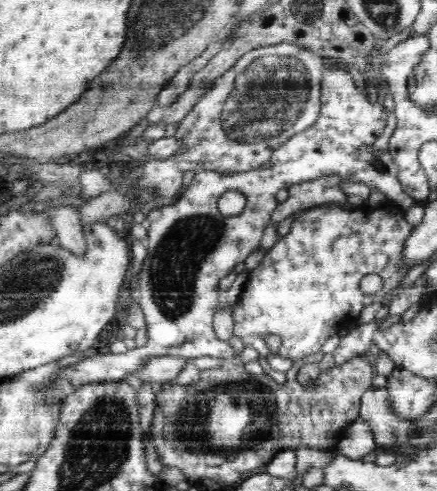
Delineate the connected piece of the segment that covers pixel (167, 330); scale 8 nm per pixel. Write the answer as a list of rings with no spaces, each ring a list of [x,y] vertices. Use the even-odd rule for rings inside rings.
[[[327,60],[322,79],[320,80],[320,110],[319,117],[311,127],[292,135],[285,143],[282,143],[276,150],[273,150],[270,157],[271,167],[268,170],[249,170],[233,174],[219,174],[216,171],[197,172],[192,182],[187,186],[180,198],[167,206],[153,208],[145,219],[147,236],[145,238],[147,255],[143,260],[142,268],[138,273],[134,289],[138,299],[137,302],[143,310],[146,329],[147,343],[144,346],[136,347],[122,353],[113,353],[104,347],[99,347],[89,354],[89,358],[81,360],[80,363],[66,368],[62,378],[50,387],[51,396],[58,393],[62,404],[67,396],[75,393],[81,384],[103,383],[104,381],[127,380],[129,375],[137,372],[143,365],[156,356],[168,356],[191,360],[201,357],[221,358],[232,361],[237,355],[235,350],[229,346],[228,341],[217,339],[212,321],[214,315],[219,311],[217,303],[219,301],[219,280],[226,275],[231,275],[239,263],[243,263],[248,255],[258,249],[261,245],[261,236],[265,227],[269,225],[273,211],[277,206],[275,195],[279,191],[288,189],[290,185],[309,181],[322,175],[337,174],[341,179],[351,182],[363,182],[371,188],[381,191],[387,197],[388,203],[403,207],[407,211],[417,203],[409,197],[403,186],[399,183],[398,175],[376,170],[373,165],[372,155],[373,143],[375,139],[383,133],[383,128],[387,125],[387,109],[383,106],[383,99],[379,99],[379,94],[384,91],[377,90],[377,95],[371,95],[371,91],[363,91],[359,83],[355,83],[355,75],[343,61]],[[229,190],[239,190],[245,198],[247,205],[241,213],[231,215],[231,217],[220,215],[218,201],[221,195]]]

